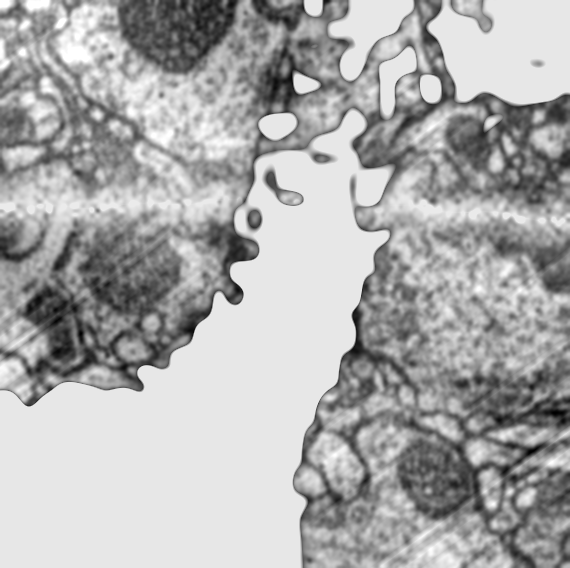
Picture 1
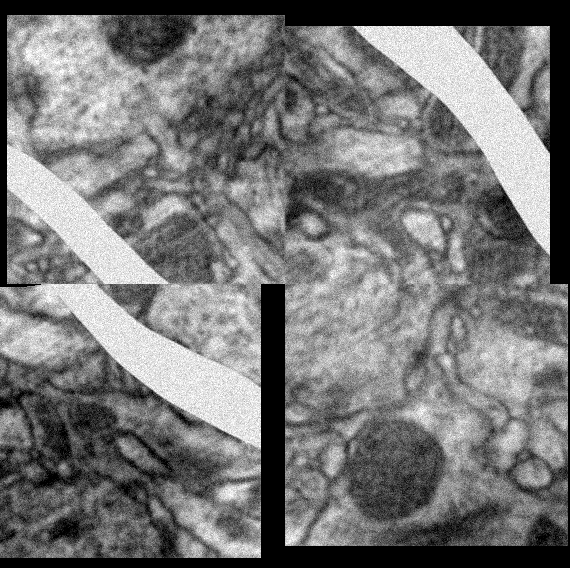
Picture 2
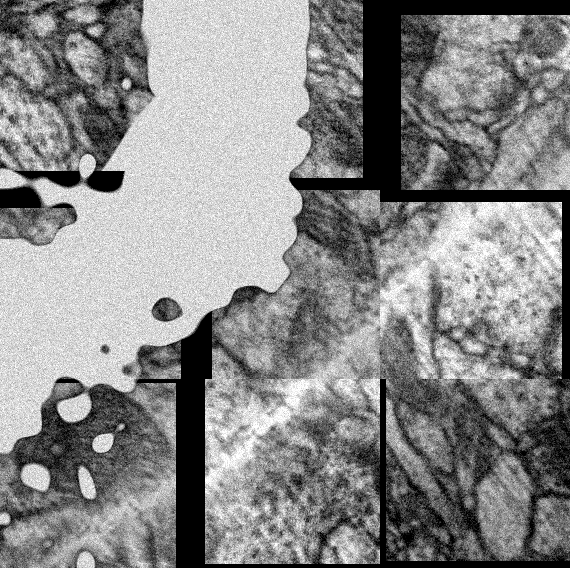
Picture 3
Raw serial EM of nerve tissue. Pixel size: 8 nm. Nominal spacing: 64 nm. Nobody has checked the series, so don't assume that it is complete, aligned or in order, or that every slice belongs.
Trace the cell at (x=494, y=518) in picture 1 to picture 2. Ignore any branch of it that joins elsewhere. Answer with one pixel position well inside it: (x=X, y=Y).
(x=312, y=484)

